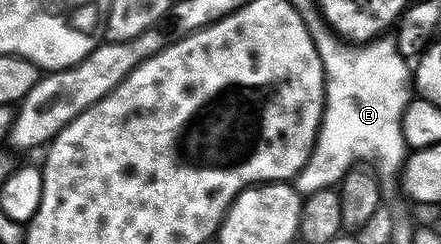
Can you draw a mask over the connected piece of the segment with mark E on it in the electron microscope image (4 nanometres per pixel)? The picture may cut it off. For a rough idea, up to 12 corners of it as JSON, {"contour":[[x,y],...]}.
{"contour":[[320,36],[325,120],[308,197],[407,158],[411,63],[392,38]]}

